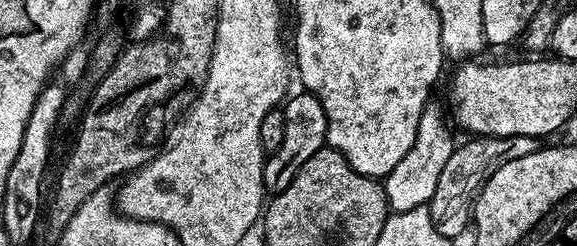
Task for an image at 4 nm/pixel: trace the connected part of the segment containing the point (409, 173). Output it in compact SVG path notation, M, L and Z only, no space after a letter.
M429 102L423 108L421 122L417 122L417 138L409 154L405 154L405 158L401 158L401 162L397 162L397 166L393 166L391 173L382 181L383 192L387 196L387 207L392 213L430 205L437 190L437 178L441 178L445 162L449 162L449 158L456 150L457 139L455 140L454 134L451 133L452 125L449 120L447 125L442 106L435 103Z

